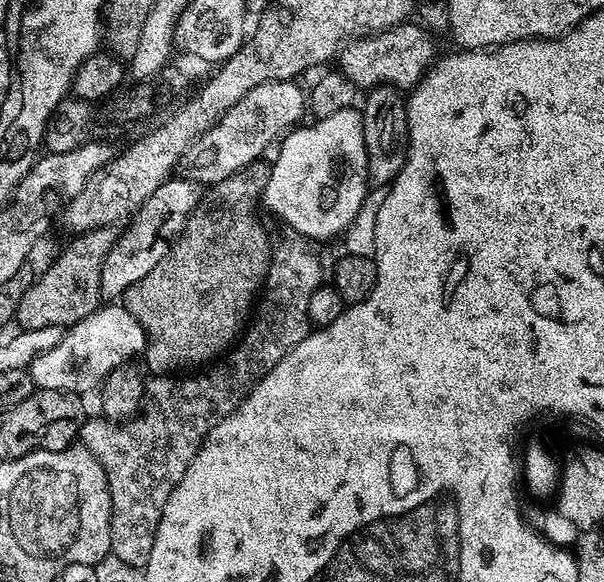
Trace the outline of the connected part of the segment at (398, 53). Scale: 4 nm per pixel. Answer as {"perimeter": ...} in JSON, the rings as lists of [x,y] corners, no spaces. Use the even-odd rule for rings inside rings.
{"perimeter":[[[413,23],[398,24],[396,28],[388,28],[385,32],[350,39],[339,53],[340,71],[361,90],[376,88],[378,84],[392,84],[402,90],[412,89],[433,67],[439,56],[432,34]]]}

